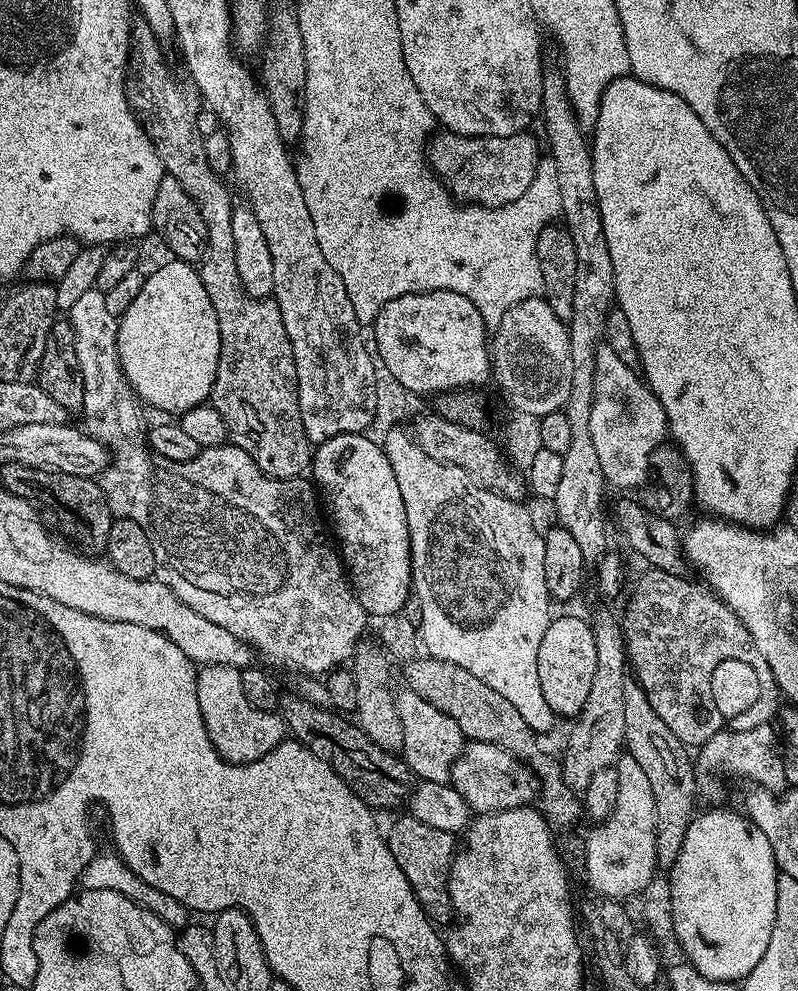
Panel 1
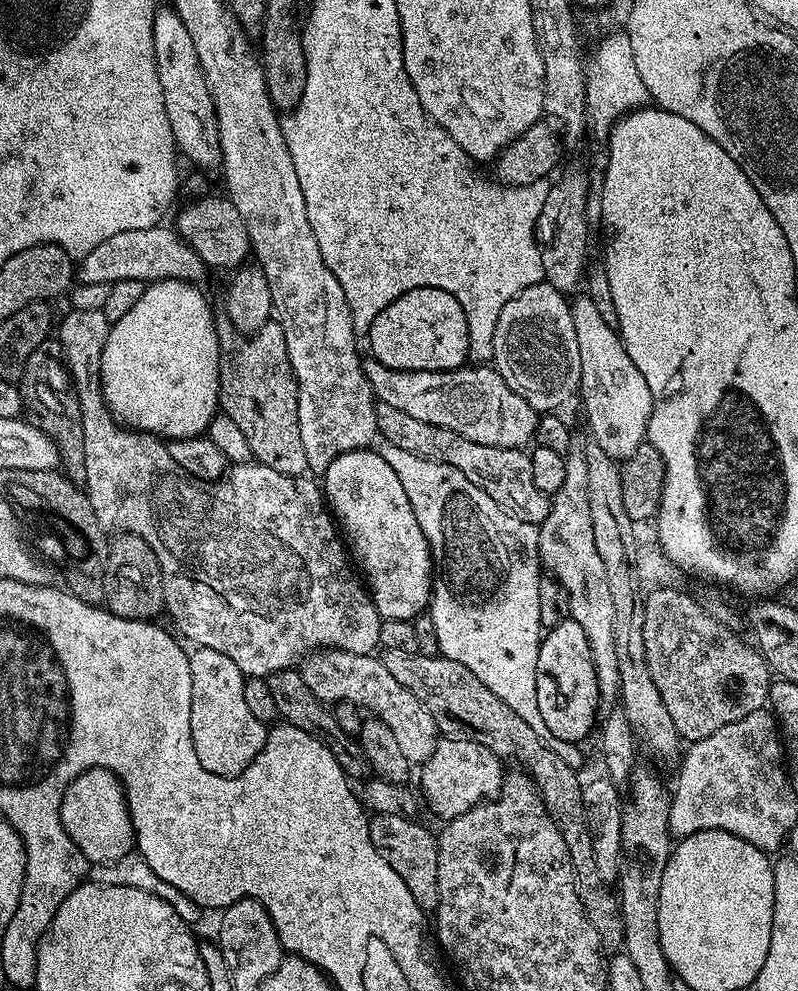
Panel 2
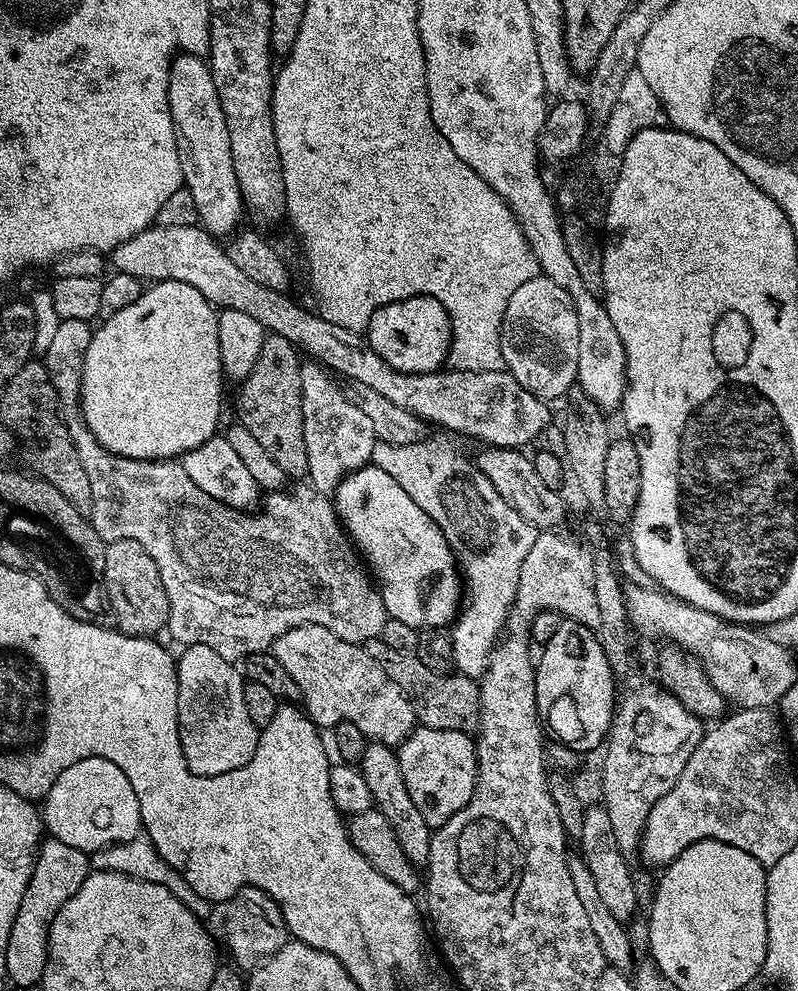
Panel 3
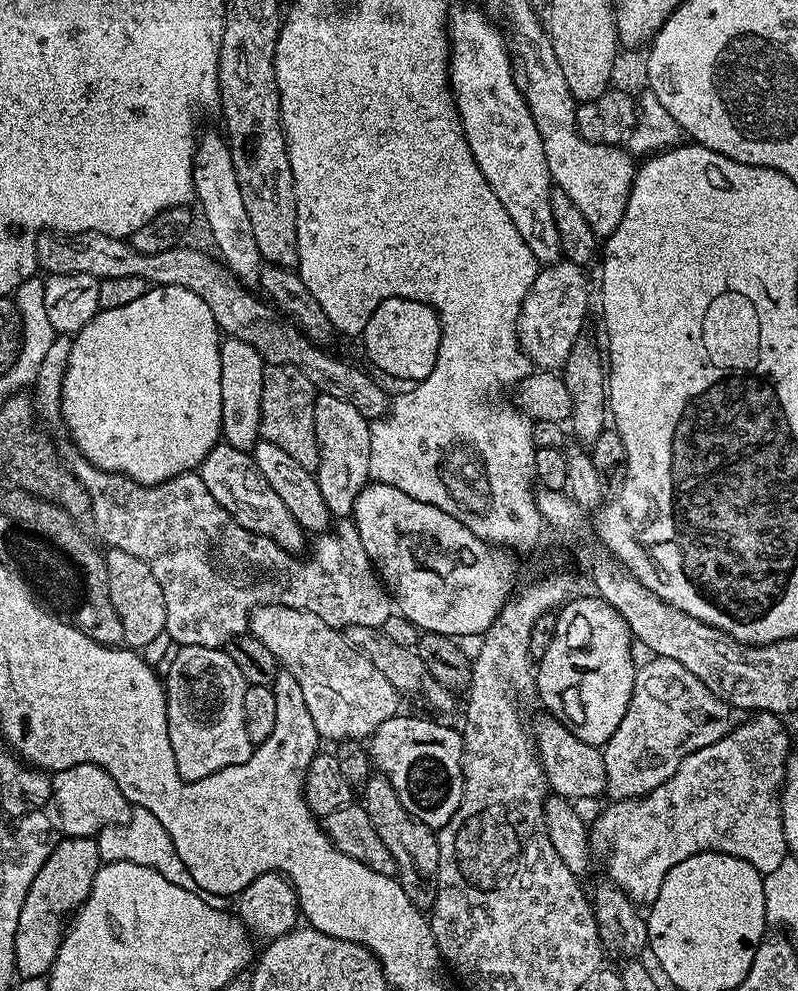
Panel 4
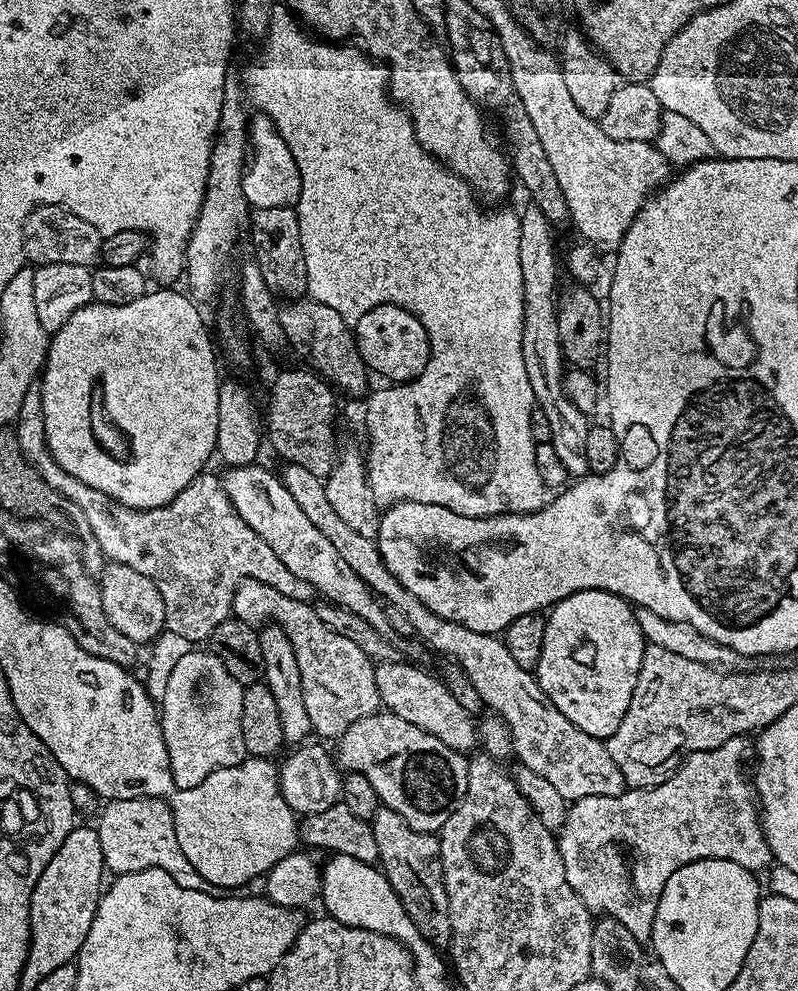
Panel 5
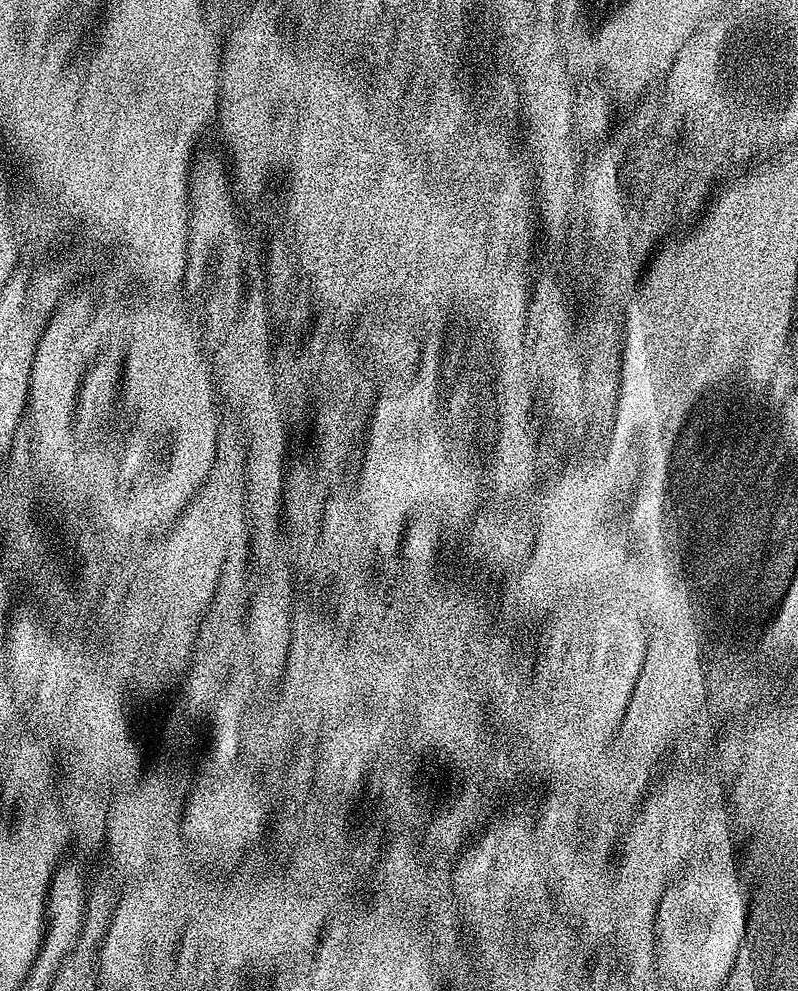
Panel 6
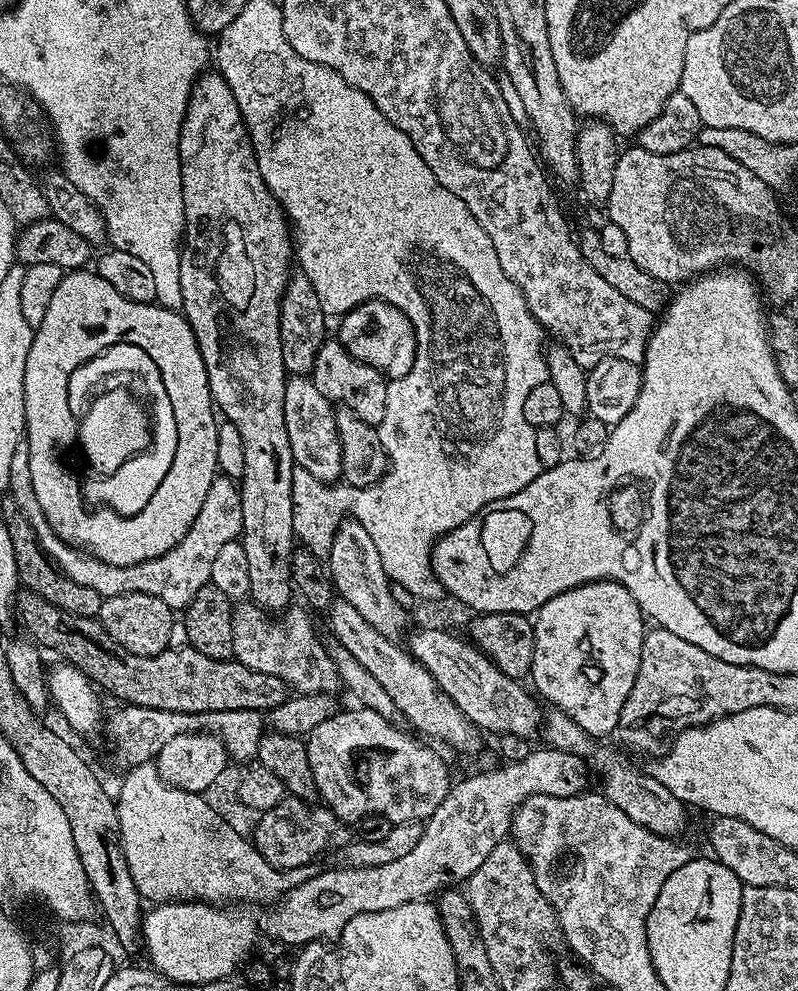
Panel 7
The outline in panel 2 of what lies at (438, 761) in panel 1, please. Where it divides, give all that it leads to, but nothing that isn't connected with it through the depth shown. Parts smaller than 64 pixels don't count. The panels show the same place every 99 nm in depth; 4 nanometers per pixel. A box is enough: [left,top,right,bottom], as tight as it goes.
[298,648,438,765]

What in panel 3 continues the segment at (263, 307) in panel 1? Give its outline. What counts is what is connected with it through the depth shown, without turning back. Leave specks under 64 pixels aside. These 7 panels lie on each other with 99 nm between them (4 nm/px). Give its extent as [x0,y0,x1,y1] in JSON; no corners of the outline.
[236,335,308,478]

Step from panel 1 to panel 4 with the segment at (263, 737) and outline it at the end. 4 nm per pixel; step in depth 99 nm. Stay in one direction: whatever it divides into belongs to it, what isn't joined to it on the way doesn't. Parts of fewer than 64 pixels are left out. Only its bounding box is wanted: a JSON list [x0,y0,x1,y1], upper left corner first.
[163,644,253,780]

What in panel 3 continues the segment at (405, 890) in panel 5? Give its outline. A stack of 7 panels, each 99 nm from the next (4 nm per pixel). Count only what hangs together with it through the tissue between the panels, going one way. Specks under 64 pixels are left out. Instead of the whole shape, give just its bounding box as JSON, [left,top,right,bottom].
[358,742,433,866]

